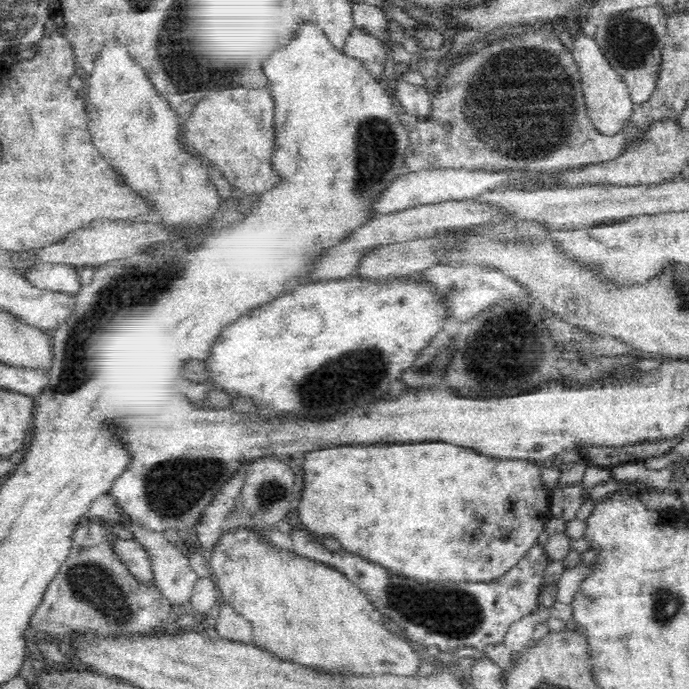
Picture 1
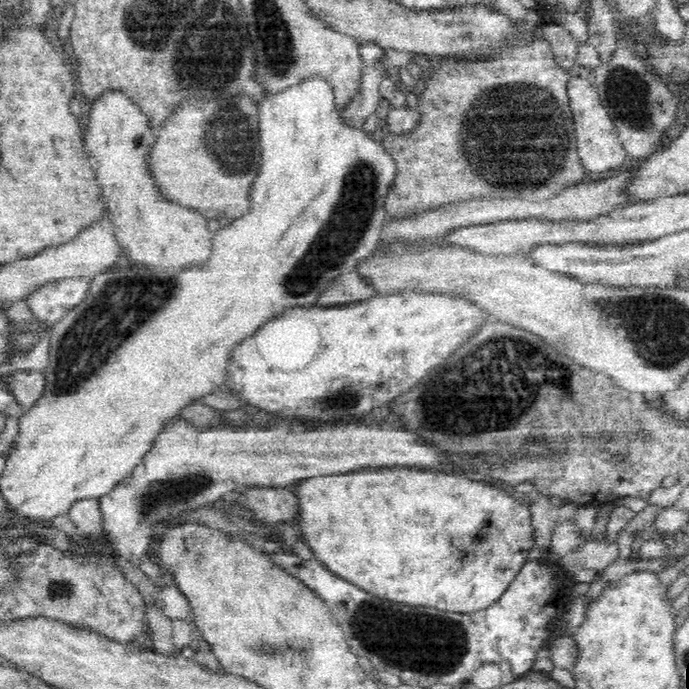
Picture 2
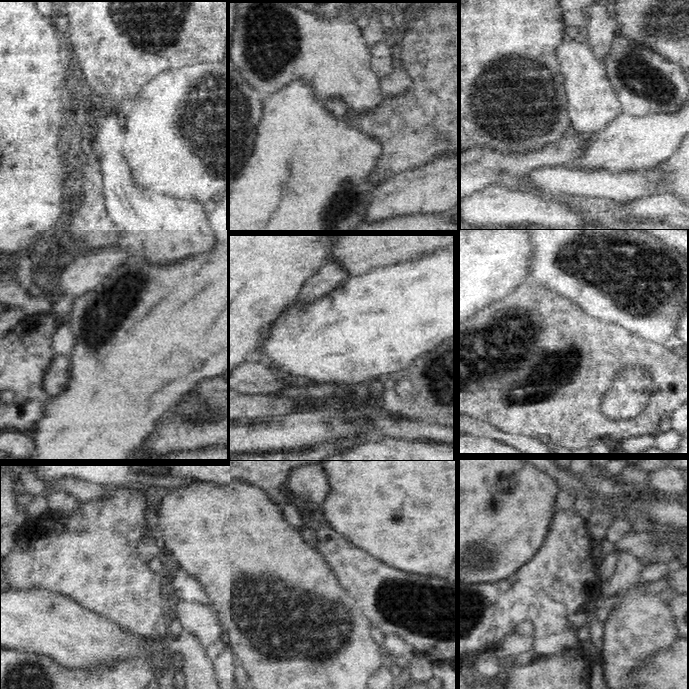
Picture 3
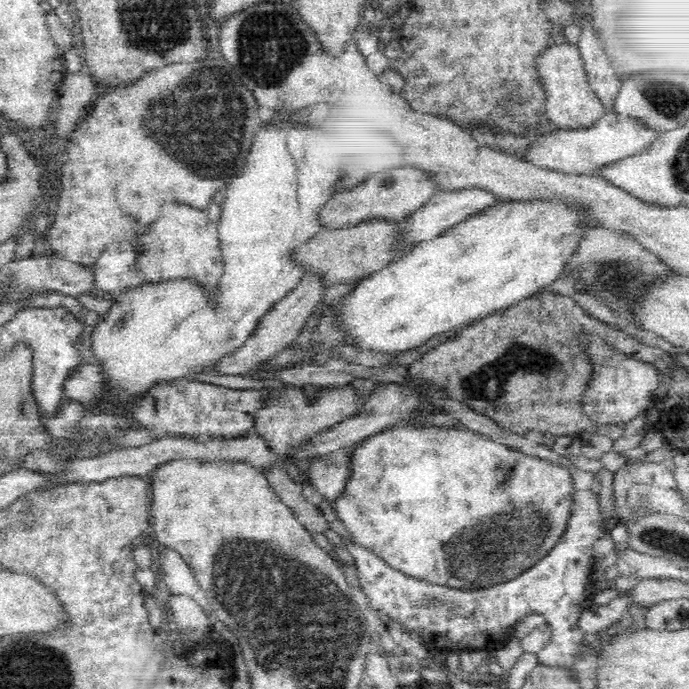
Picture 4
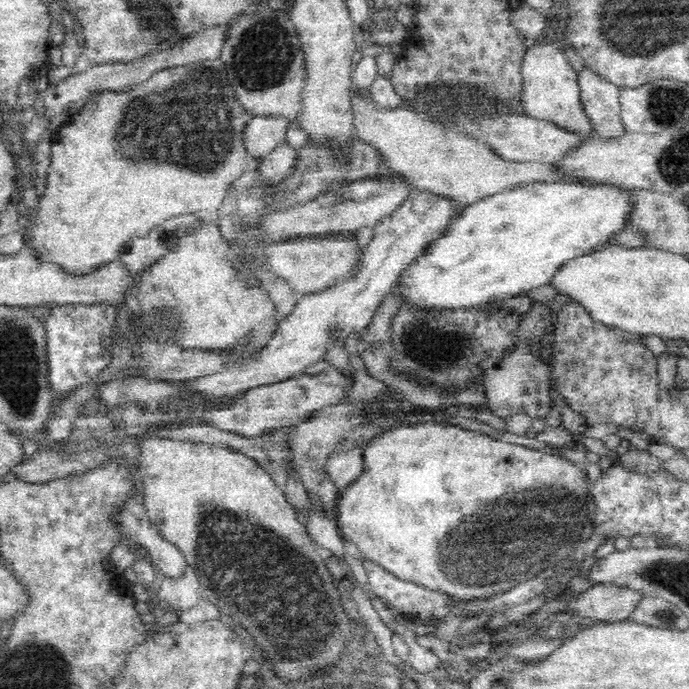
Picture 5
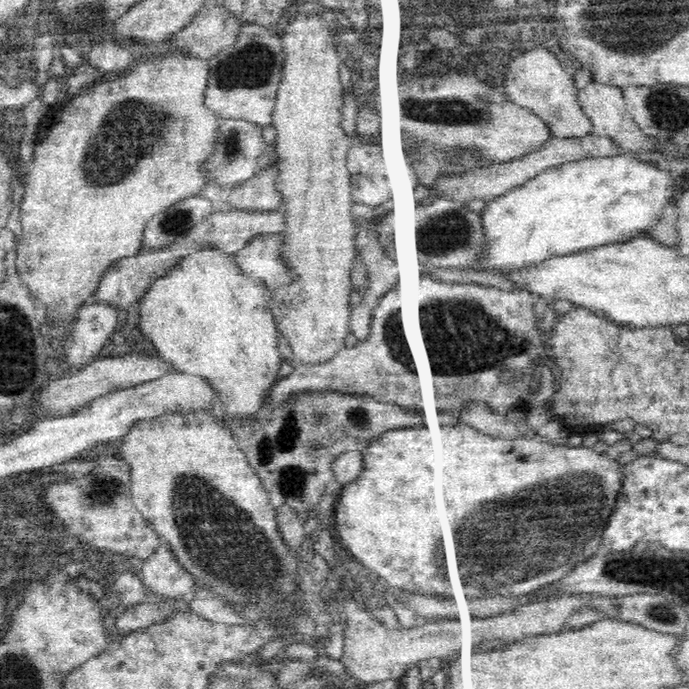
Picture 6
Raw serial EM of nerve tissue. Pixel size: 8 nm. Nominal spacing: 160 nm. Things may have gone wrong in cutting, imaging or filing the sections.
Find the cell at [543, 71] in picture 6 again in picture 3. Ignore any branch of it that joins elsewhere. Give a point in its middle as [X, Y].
[591, 102]

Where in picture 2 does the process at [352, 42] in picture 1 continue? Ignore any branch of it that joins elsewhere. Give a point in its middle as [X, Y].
[363, 106]

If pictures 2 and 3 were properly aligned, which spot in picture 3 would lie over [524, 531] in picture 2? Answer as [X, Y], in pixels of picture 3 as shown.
[541, 496]

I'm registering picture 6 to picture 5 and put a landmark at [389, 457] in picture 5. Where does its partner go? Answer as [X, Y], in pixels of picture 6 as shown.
[385, 457]

